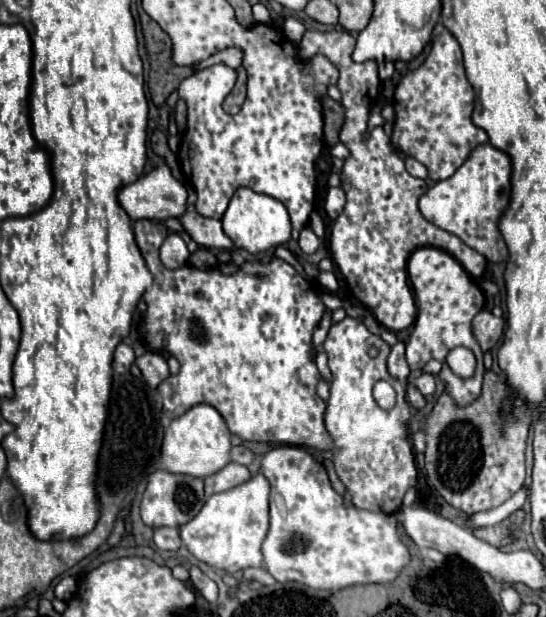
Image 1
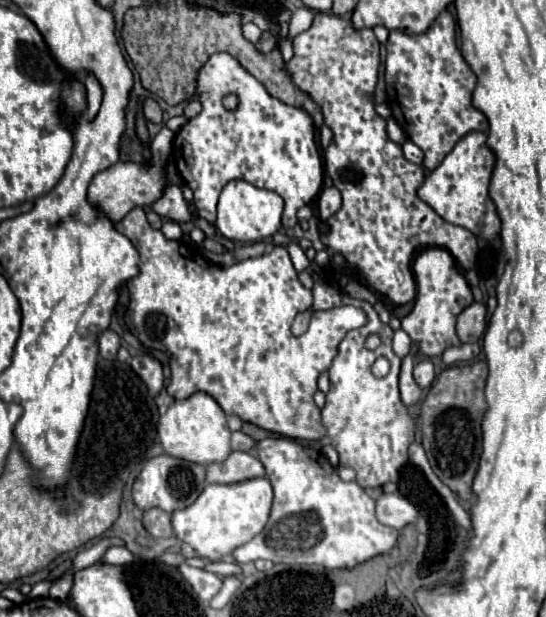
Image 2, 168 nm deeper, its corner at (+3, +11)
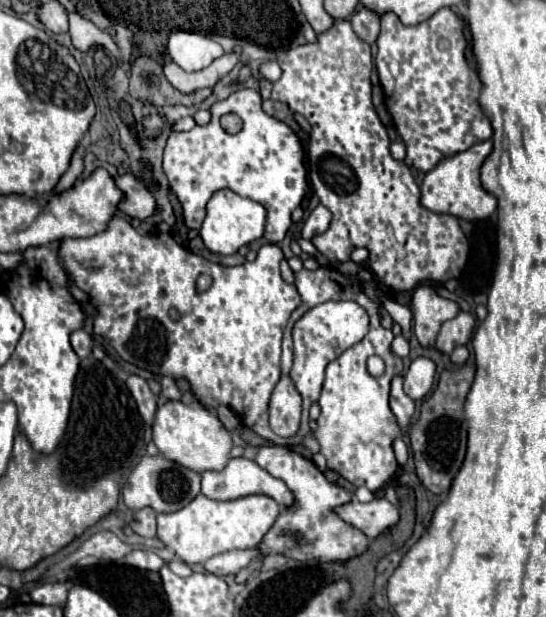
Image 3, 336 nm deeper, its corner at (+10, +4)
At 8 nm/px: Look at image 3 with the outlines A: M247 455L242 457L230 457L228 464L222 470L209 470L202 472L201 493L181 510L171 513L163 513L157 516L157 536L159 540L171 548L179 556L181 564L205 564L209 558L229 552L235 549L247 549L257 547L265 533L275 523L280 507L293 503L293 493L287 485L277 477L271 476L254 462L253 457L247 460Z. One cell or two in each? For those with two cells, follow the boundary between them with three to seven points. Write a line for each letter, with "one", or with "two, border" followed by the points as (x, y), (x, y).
A: two, border (201, 493), (213, 499), (221, 500), (235, 499), (250, 493), (264, 493), (281, 505)

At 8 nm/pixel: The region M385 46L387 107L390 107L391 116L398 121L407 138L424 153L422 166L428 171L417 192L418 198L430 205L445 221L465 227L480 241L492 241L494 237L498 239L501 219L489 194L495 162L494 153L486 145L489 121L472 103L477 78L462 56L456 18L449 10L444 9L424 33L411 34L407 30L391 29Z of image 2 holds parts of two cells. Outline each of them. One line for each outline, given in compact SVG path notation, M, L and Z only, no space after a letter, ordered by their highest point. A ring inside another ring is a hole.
M444 9L439 13L432 26L424 30L424 33L411 34L407 30L391 29L386 46L386 98L387 107L390 107L392 117L398 121L407 138L424 153L423 168L431 172L440 165L441 161L452 151L456 142L471 131L489 131L489 121L482 113L476 109L472 103L474 89L476 88L477 78L470 64L462 56L457 20L453 14Z
M471 131L461 137L440 165L426 173L425 181L417 192L418 198L430 205L445 221L465 227L480 241L498 239L501 233L501 219L489 194L495 157L486 141L487 132L482 131Z

